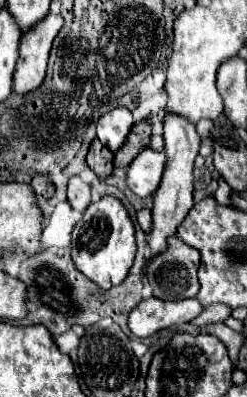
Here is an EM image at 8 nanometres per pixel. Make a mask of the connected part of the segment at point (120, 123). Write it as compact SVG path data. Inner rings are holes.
M117 107L99 117L97 137L105 147L109 147L111 151L117 151L123 145L125 137L129 135L131 127L133 127L131 111L125 107Z

